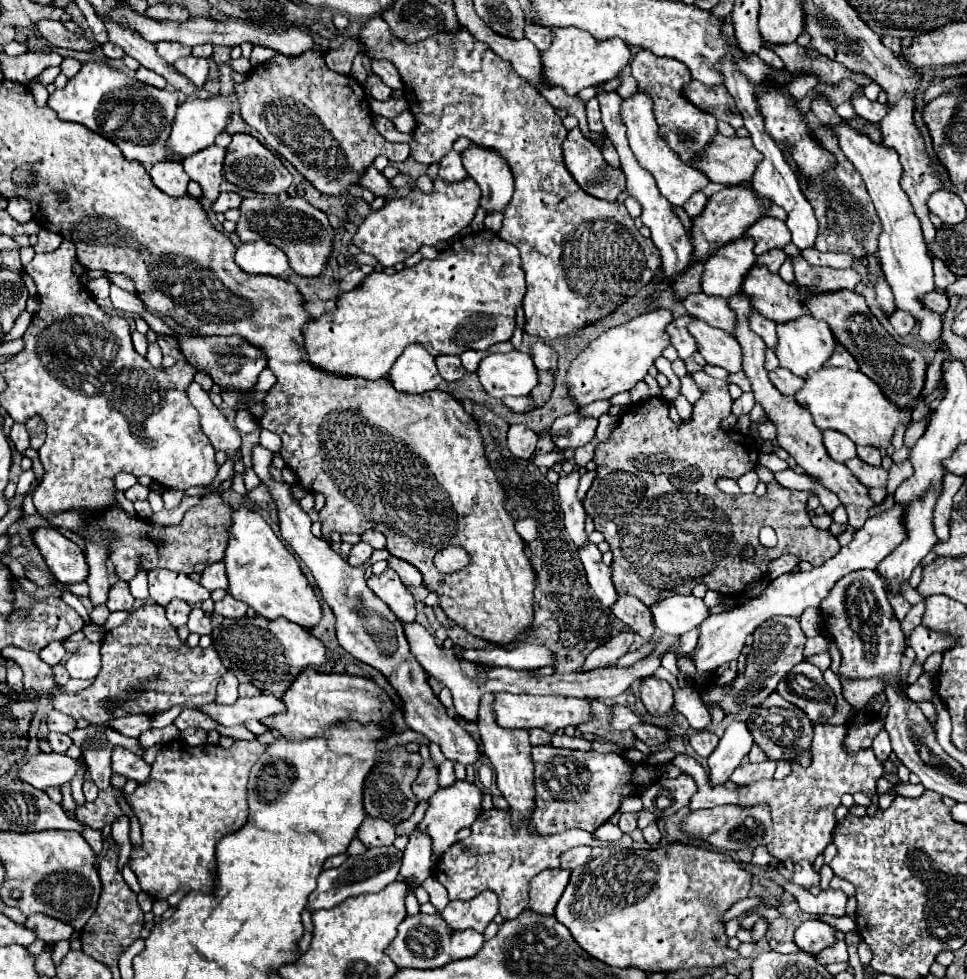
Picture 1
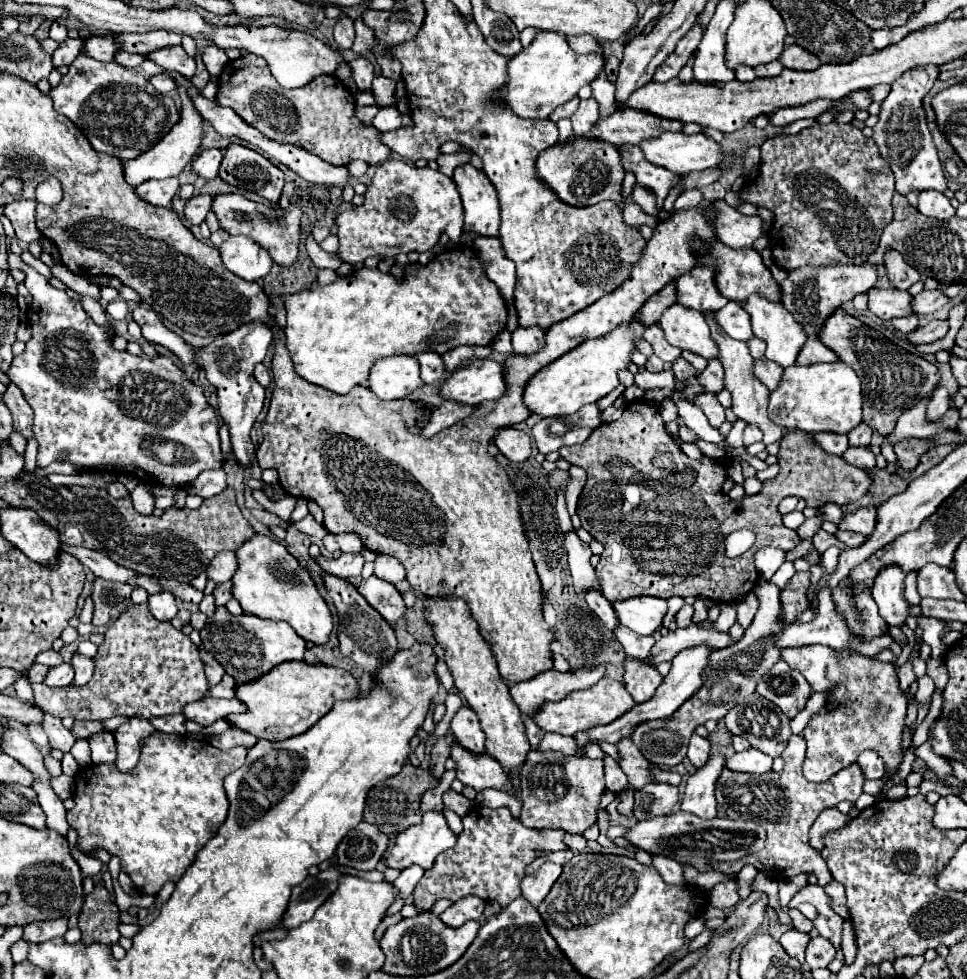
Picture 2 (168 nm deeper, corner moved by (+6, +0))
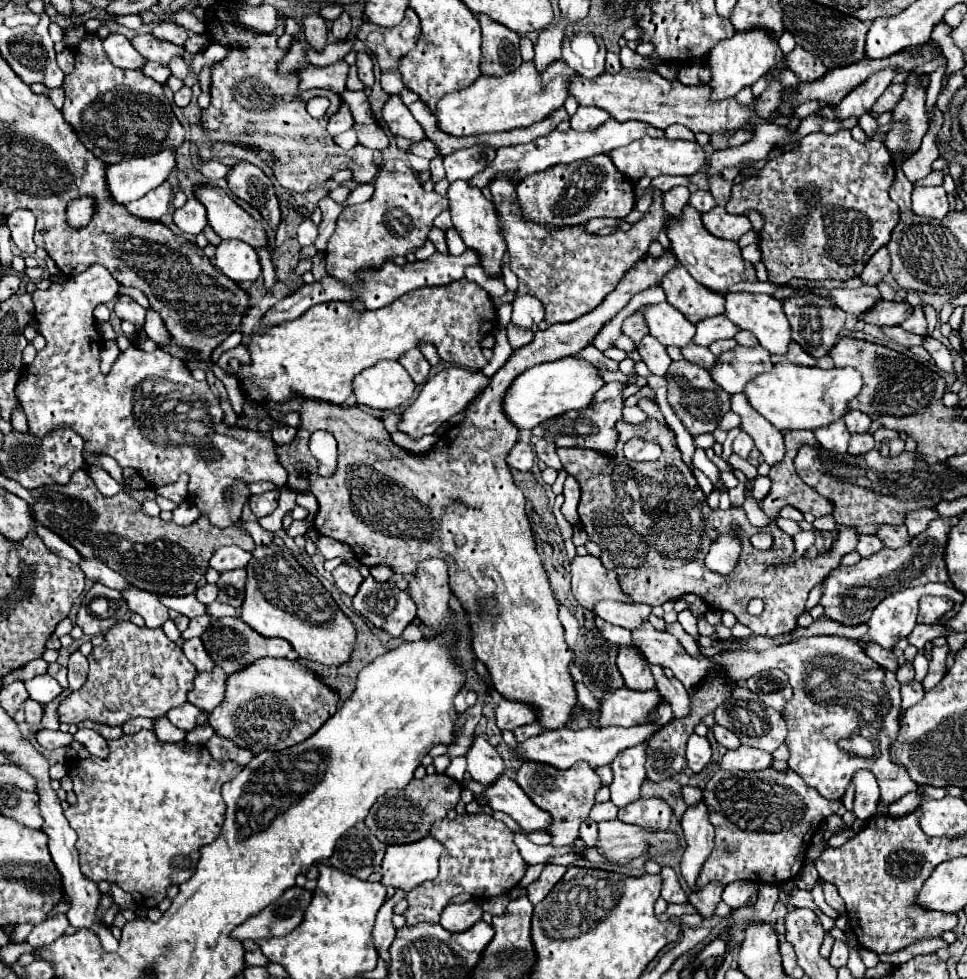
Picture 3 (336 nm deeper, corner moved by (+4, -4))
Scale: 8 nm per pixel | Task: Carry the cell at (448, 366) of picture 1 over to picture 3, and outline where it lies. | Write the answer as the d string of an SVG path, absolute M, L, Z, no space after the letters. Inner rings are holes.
M413 348L409 350L407 354L403 354L399 358L401 366L411 374L411 378L415 380L415 384L425 384L427 378L429 378L429 372L431 372L431 364L427 362L427 358L421 354L419 348Z

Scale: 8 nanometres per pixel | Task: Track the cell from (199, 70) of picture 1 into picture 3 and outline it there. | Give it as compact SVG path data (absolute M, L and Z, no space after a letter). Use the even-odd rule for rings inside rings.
M151 34L135 36L131 42L133 42L133 46L141 52L141 56L143 56L145 60L159 62L159 64L169 64L175 56L183 58L183 54L185 54L185 48L183 48L183 46L167 44L165 40L157 40L157 38L153 38Z

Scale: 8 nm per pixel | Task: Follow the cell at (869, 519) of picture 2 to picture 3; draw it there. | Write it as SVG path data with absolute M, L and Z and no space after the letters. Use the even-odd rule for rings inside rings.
M879 524L875 536L883 542L885 548L901 548L909 542L909 534L907 534L907 528L903 524L895 526L895 528L891 528L891 524L887 524L887 526Z

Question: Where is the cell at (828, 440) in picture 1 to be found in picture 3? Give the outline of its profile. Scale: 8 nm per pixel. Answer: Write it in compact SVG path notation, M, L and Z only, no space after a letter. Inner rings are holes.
M837 420L835 424L831 424L827 428L815 430L815 438L817 438L817 442L825 450L831 450L831 452L847 452L851 434L849 434L845 422L843 420Z

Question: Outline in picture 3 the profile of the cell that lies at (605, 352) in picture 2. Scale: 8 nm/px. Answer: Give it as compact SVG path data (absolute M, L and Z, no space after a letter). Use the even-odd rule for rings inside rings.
M567 356L555 362L539 364L529 368L511 384L507 390L503 408L509 420L519 428L533 430L537 424L549 420L551 416L559 416L569 410L583 410L587 404L591 404L595 392L601 388L603 378L599 374L599 368L587 362L581 356Z

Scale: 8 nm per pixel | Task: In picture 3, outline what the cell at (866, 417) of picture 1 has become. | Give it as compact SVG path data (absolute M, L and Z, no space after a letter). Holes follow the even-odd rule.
M783 358L773 366L773 372L753 378L743 392L761 416L781 432L787 432L825 428L843 418L849 412L849 402L859 394L861 384L863 380L855 368L807 368Z

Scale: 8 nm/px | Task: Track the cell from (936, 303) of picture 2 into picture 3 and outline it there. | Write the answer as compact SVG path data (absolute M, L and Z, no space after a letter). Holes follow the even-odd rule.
M881 300L869 314L861 316L861 320L869 322L869 324L879 324L879 326L899 326L911 314L913 314L913 306L907 302Z

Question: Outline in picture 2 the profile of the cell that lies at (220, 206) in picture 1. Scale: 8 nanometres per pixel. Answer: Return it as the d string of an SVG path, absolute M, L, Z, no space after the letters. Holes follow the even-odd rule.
M203 194L189 198L187 204L185 204L185 218L191 224L197 224L199 226L205 220L207 212L211 210L211 202L213 202L213 198L211 196L203 196Z

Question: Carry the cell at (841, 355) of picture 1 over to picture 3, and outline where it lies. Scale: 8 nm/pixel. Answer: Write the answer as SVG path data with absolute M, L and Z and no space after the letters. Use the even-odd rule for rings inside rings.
M795 342L789 344L787 360L793 364L799 364L799 366L817 366L817 360L813 356L807 356L807 352L803 352L803 348L799 348L799 344L795 344Z

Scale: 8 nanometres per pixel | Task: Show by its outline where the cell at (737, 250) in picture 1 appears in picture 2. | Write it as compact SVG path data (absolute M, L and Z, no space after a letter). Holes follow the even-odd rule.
M695 266L691 272L679 276L675 282L677 304L699 310L699 312L715 312L723 308L729 300L725 300L715 286L715 272L709 266Z

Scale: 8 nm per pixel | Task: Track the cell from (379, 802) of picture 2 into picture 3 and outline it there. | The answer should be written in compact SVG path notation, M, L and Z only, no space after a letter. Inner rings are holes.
M433 774L425 776L423 780L411 780L403 790L391 790L383 794L369 810L365 818L367 828L385 844L409 844L417 842L429 834L431 824L447 816L449 810L457 806L461 800L459 782L449 778L447 774Z

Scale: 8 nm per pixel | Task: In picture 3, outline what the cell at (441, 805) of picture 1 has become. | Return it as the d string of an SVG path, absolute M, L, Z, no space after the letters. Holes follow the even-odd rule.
M431 834L415 844L387 846L387 854L377 866L377 872L383 876L381 882L385 886L403 888L409 892L437 876L441 852L443 844L439 844L439 840L435 840Z

